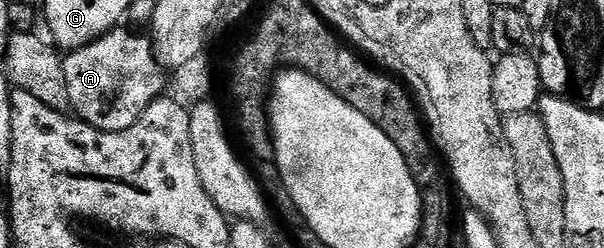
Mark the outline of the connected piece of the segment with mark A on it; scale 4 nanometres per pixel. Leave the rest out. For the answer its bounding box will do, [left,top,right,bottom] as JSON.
[62,30,168,131]

